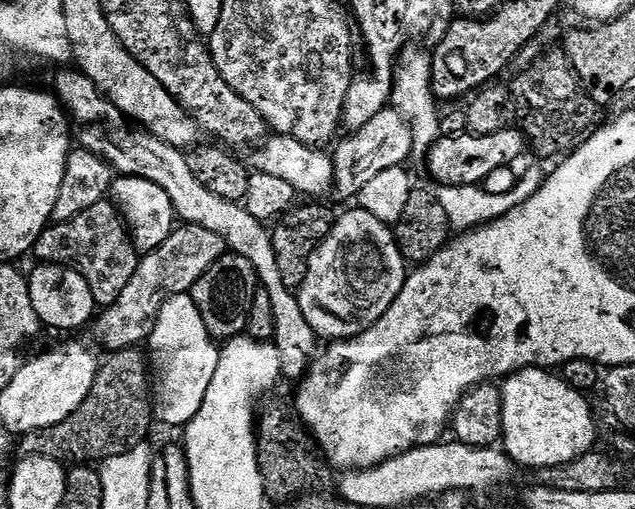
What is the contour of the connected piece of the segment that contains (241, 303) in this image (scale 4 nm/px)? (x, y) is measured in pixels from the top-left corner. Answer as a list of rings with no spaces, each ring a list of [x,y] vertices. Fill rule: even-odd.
[[[227,251],[211,267],[191,290],[195,307],[199,307],[199,315],[203,315],[203,323],[207,331],[218,342],[224,343],[231,337],[240,337],[248,330],[251,307],[255,303],[255,295],[259,288],[257,269],[243,255]]]

